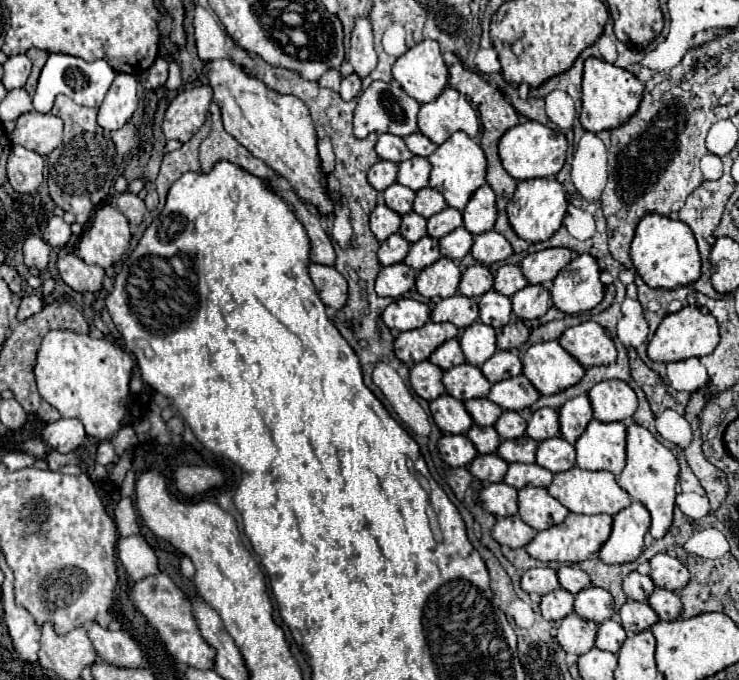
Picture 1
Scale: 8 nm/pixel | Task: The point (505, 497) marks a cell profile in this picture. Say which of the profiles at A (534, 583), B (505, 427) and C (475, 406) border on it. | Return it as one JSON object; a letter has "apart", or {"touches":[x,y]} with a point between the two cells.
{"A":"apart","B":"apart","C":"apart"}

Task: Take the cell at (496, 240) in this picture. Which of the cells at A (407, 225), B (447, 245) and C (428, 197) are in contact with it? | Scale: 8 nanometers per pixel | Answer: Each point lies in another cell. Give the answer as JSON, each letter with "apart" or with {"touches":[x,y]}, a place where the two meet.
{"A":"apart","B":{"touches":[472,244]},"C":"apart"}

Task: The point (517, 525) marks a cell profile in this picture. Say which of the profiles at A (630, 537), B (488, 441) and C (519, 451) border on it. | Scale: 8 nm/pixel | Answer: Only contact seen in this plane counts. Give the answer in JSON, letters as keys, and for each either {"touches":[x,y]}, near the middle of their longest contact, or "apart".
{"A":"apart","B":"apart","C":"apart"}

